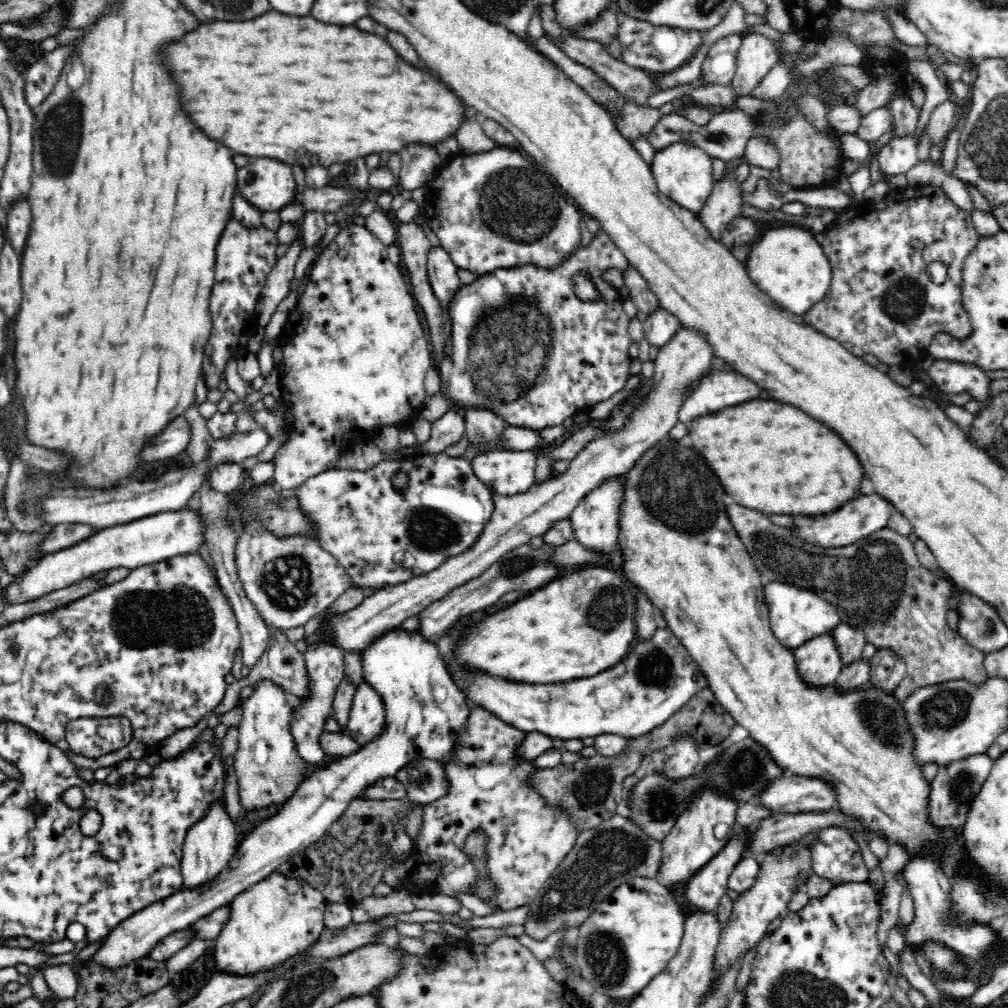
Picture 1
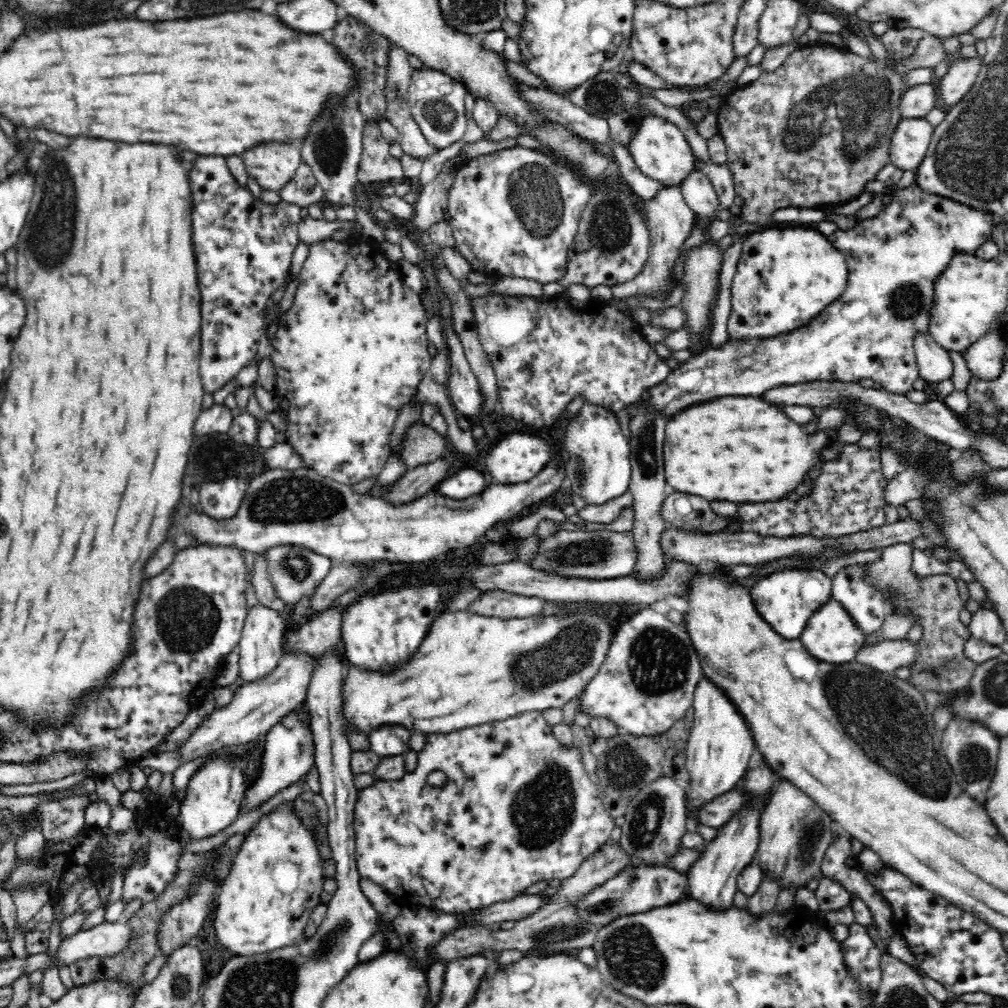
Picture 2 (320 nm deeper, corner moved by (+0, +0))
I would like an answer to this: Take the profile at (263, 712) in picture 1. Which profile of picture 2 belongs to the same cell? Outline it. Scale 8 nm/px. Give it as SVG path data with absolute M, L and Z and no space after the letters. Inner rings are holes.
M262 603L252 606L248 610L241 632L241 639L237 646L239 653L239 676L244 681L254 682L268 676L276 668L278 661L283 657L285 634L289 623L280 616L280 613Z

